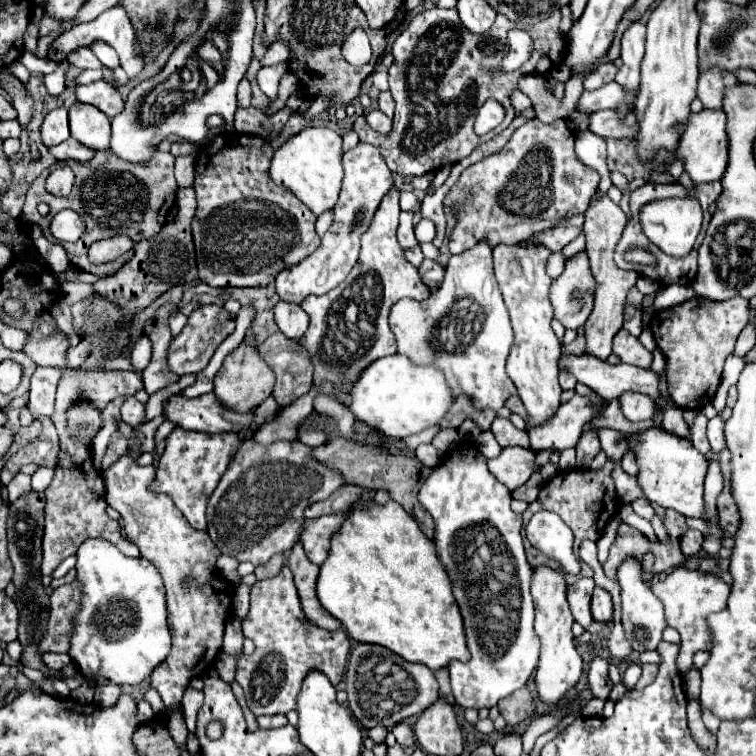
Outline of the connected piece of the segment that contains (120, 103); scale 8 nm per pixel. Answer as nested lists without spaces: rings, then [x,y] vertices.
[[[98,80],[98,82],[92,82],[92,84],[78,84],[76,86],[76,98],[84,104],[92,104],[96,106],[98,110],[102,110],[108,118],[116,116],[118,112],[122,112],[124,108],[124,100],[122,96],[118,94],[118,90],[114,86],[110,86],[108,82],[104,80]]]

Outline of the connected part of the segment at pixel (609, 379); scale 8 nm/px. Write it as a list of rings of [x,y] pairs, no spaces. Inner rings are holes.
[[[586,352],[586,354],[562,354],[560,356],[560,372],[572,374],[578,382],[582,382],[588,388],[592,388],[594,392],[598,392],[604,400],[618,398],[628,390],[644,392],[644,394],[650,394],[654,400],[658,400],[658,376],[646,368],[638,368],[638,366],[624,364],[624,362],[610,364],[608,360],[600,360],[594,354]]]

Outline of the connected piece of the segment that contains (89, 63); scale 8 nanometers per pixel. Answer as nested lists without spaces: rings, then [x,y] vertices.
[[[80,47],[72,51],[68,55],[67,61],[82,70],[101,68],[101,62],[93,54],[89,47]]]

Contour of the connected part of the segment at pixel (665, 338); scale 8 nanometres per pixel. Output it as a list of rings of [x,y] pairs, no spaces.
[[[740,296],[724,302],[712,302],[704,298],[692,298],[676,308],[654,312],[650,330],[658,348],[666,356],[668,392],[674,404],[682,410],[696,410],[712,402],[720,384],[724,360],[732,354],[734,344],[742,328],[750,320],[750,308]]]

